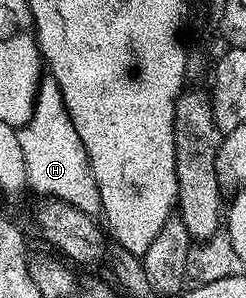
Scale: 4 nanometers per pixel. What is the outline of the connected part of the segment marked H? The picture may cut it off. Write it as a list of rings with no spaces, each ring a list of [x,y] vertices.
[[[41,82],[32,116],[18,132],[26,163],[27,186],[36,190],[40,197],[61,199],[79,211],[95,216],[100,211],[100,194],[88,168],[88,154],[74,129],[71,115],[64,108],[64,98],[55,82]]]

